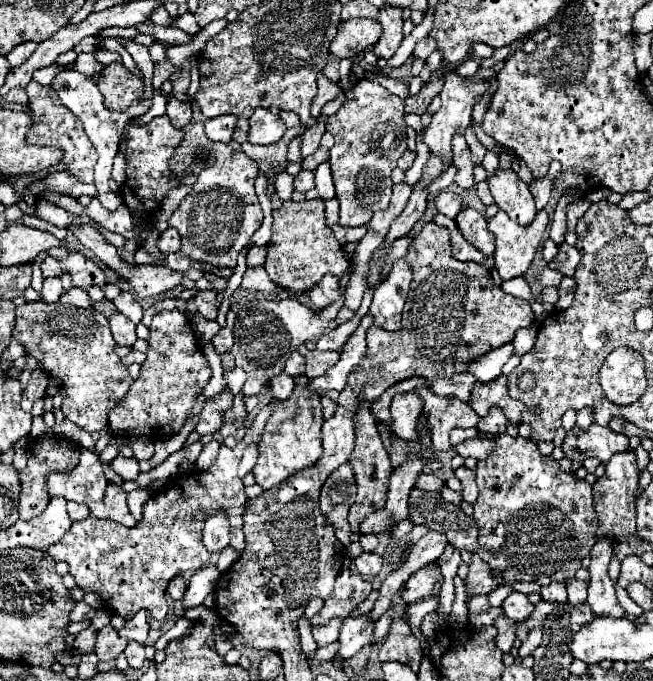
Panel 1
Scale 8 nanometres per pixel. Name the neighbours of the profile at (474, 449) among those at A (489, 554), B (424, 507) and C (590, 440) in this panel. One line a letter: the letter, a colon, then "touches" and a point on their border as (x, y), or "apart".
A: touches (490, 453)
B: apart
C: apart

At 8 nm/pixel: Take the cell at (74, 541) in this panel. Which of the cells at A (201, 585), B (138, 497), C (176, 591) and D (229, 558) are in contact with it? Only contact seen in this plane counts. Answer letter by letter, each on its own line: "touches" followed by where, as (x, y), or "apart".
A: touches (198, 569)
B: touches (142, 508)
C: touches (178, 574)
D: touches (234, 549)

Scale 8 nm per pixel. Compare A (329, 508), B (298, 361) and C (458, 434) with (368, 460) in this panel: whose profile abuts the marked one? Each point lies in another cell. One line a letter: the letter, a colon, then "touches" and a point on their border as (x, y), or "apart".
A: touches (355, 496)
B: apart
C: apart

